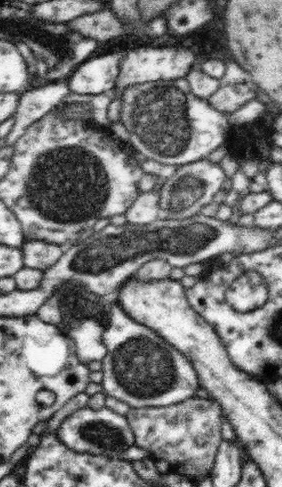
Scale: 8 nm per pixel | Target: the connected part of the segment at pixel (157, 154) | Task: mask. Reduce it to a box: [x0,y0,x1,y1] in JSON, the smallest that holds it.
[117,77,231,166]

